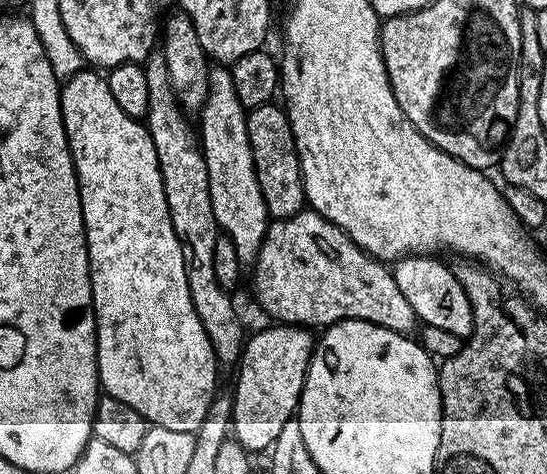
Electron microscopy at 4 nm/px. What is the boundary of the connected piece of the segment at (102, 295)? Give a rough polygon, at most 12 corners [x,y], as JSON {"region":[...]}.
{"region":[[64,80],[104,394],[196,433],[219,364],[159,157]]}

